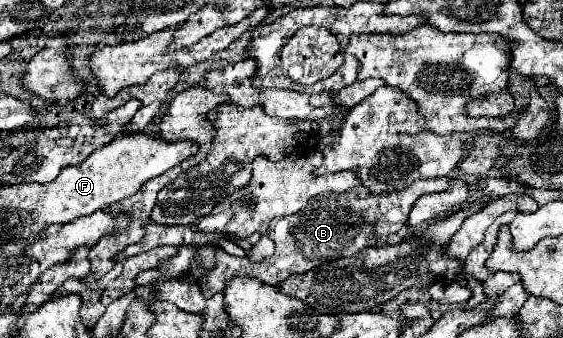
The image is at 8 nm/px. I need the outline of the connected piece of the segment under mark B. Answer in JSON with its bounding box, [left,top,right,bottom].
[200,178,452,298]

